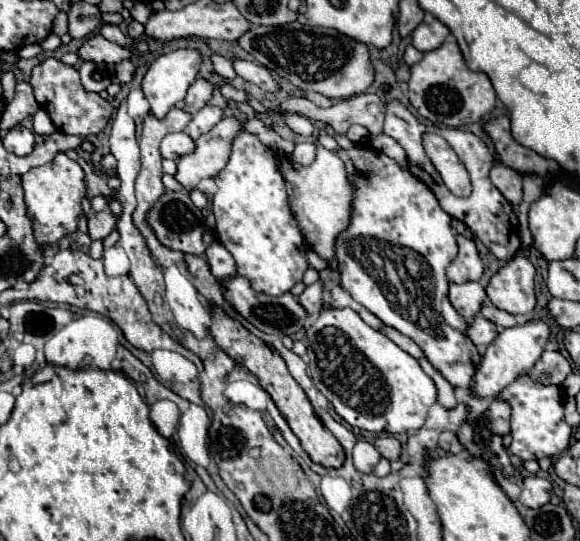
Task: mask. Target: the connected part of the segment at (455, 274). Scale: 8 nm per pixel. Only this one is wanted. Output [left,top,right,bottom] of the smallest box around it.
[446,235,484,283]

